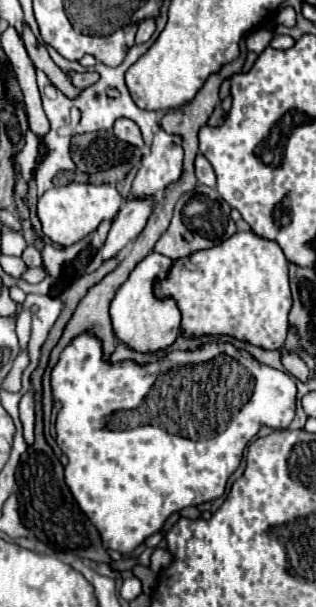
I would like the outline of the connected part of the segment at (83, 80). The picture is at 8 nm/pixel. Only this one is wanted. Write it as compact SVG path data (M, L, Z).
M70 71L68 75L70 75L70 81L72 81L72 85L74 85L76 89L84 89L84 87L88 87L88 85L92 85L92 83L98 81L98 73L94 73L94 71L88 71L88 73Z

